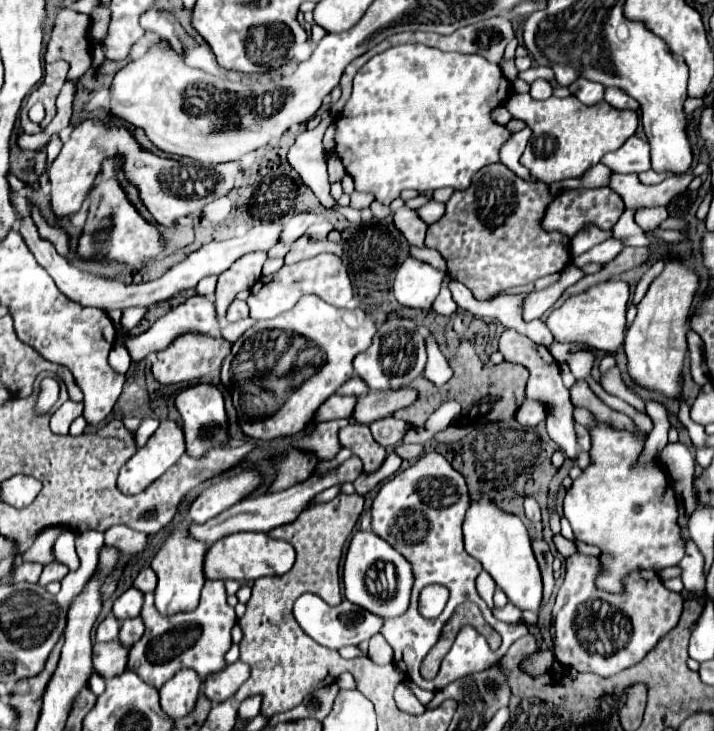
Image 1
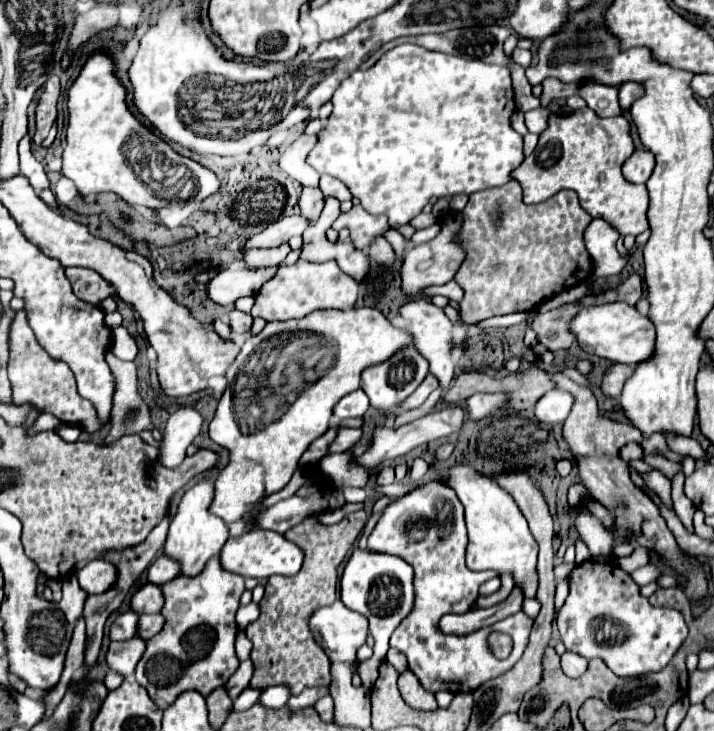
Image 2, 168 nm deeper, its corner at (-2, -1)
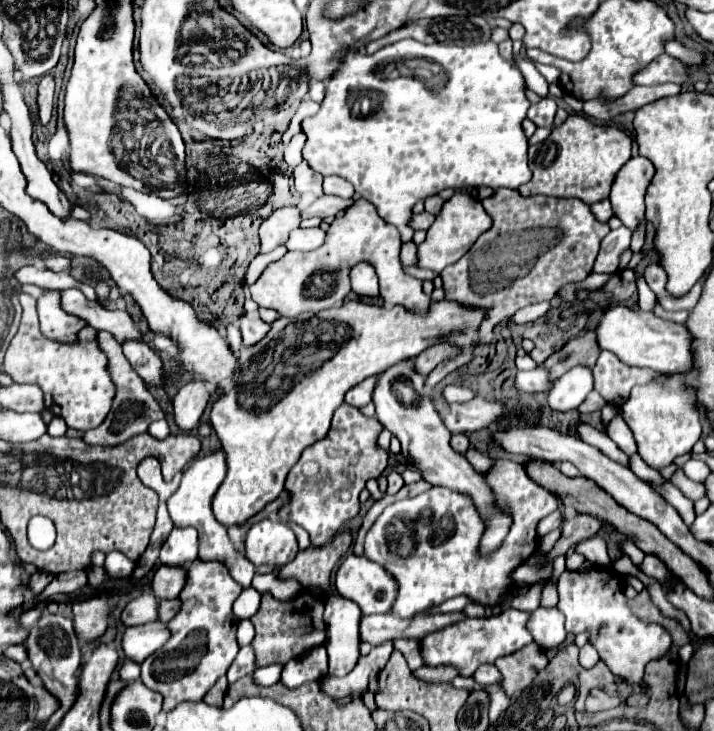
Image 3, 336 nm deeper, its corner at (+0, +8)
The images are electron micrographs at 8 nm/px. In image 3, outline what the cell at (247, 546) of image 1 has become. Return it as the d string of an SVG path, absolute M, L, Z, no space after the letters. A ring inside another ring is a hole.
M263 518L253 524L245 538L245 554L255 564L285 566L299 552L295 532L285 522Z

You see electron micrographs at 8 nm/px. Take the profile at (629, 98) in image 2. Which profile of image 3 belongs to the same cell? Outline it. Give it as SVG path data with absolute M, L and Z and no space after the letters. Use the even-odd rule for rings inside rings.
M661 54L643 72L639 72L633 78L633 82L639 86L653 86L653 84L665 84L665 82L673 82L673 84L683 86L685 82L689 82L687 64L673 58L673 56Z

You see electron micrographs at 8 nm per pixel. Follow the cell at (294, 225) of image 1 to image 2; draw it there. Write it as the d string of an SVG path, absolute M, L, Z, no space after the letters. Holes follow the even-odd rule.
M303 187L299 207L301 207L301 217L307 219L313 225L319 219L319 213L323 209L323 193L321 193L321 189Z

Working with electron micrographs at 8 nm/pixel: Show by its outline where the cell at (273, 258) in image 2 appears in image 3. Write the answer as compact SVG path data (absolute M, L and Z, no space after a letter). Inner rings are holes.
M285 206L275 210L259 228L261 252L271 252L277 246L285 244L289 232L301 224L301 210L297 206Z

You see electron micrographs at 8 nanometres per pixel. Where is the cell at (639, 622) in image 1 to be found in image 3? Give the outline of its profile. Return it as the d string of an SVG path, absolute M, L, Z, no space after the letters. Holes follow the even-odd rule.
M565 570L559 580L559 610L565 614L565 628L569 634L581 634L591 630L591 644L599 650L601 660L609 666L613 676L627 684L639 684L643 668L649 660L667 654L671 636L659 628L659 624L643 624L631 614L627 598L621 590L621 578L611 570L593 570L585 574Z

